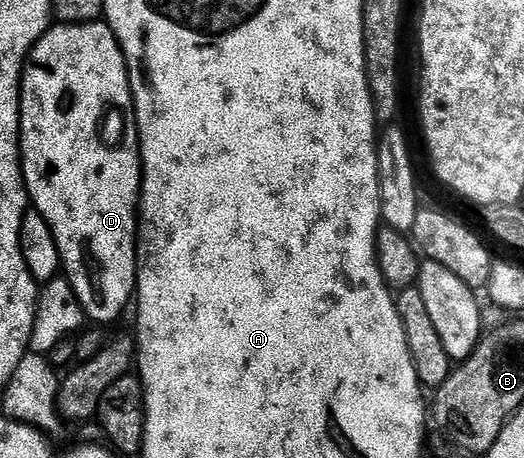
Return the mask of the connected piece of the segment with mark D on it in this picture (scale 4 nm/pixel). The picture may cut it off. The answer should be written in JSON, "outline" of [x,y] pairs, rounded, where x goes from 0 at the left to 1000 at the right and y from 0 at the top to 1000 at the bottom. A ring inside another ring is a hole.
{"outline":[[[204,48],[124,50],[94,57],[59,111],[38,166],[38,290],[34,297],[38,378],[53,419],[59,450],[92,487],[107,541],[115,555],[120,598],[135,622],[162,690],[183,705],[214,705],[237,677],[246,677],[260,631],[260,535],[263,528],[263,437],[271,358],[267,354],[267,299],[260,290],[260,247],[252,229],[252,190],[244,181],[244,146],[229,114],[218,72]]]}

